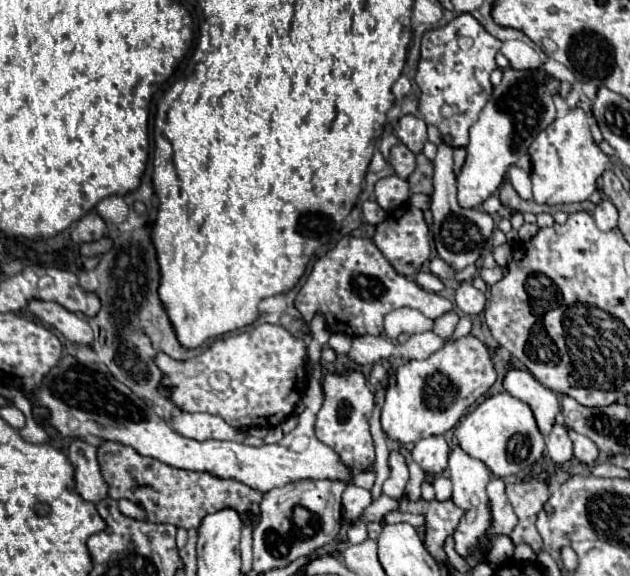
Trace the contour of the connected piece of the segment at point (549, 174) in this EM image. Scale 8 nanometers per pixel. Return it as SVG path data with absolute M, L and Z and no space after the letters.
M573 109L545 127L531 143L529 155L533 161L533 199L535 203L543 205L587 201L589 195L597 189L595 183L601 171L611 169L611 159L595 145L591 137L587 115L583 113L583 109Z

